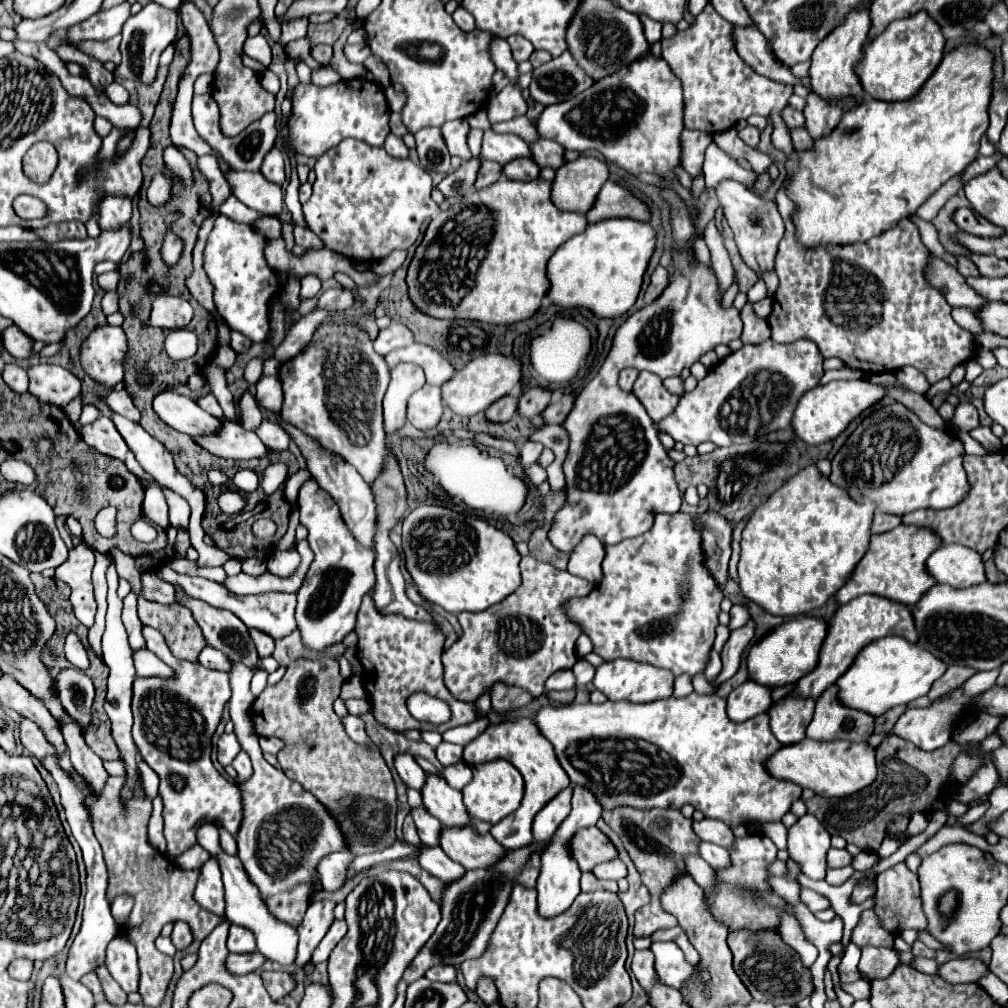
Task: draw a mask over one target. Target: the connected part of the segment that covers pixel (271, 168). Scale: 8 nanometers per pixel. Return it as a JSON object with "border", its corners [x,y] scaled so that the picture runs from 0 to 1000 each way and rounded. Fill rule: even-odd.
{"border":[[[270,147],[264,153],[258,171],[262,173],[264,179],[274,181],[274,183],[280,183],[284,179],[284,173],[282,173],[282,151],[276,149],[276,147]]]}

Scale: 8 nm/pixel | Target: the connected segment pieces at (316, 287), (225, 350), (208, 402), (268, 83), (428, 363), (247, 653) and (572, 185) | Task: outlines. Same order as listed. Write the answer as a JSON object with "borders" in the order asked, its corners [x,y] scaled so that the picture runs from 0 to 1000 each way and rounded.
{"borders":[[[[304,274],[300,278],[300,288],[298,288],[298,298],[304,298],[304,296],[312,296],[315,290],[317,290],[317,278],[313,274]]],[[[218,343],[216,349],[212,351],[212,357],[210,357],[210,361],[218,363],[220,367],[226,367],[232,359],[234,359],[234,349],[228,343]]],[[[202,391],[202,393],[198,393],[198,395],[194,397],[194,401],[196,401],[200,407],[204,407],[206,411],[210,411],[212,415],[220,415],[220,405],[218,405],[216,397],[212,395],[212,391]]],[[[262,69],[262,71],[258,73],[258,83],[260,83],[262,89],[266,89],[266,91],[270,91],[270,93],[276,93],[276,89],[278,89],[276,75],[274,75],[272,71],[268,71],[268,69]]],[[[413,339],[403,343],[403,345],[391,347],[391,349],[383,351],[381,355],[383,355],[387,365],[397,361],[397,359],[411,359],[411,361],[419,363],[421,371],[423,371],[423,379],[429,383],[438,383],[450,371],[450,363],[437,349],[433,349],[427,343],[413,341]]],[[[173,581],[173,583],[177,599],[189,605],[208,641],[216,643],[218,647],[222,647],[232,657],[240,657],[250,665],[256,663],[258,653],[254,649],[252,637],[246,629],[246,623],[240,619],[238,613],[220,613],[218,609],[208,609],[212,605],[208,599],[191,594],[178,581]]],[[[573,157],[554,167],[550,185],[548,185],[548,198],[556,208],[562,210],[583,210],[589,204],[589,198],[597,187],[597,183],[603,179],[603,163],[593,157]]]]}

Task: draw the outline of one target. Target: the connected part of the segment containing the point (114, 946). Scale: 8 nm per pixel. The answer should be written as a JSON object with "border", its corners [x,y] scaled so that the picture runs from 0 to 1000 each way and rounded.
{"border":[[[119,927],[119,931],[113,931],[107,937],[105,942],[105,960],[111,966],[111,970],[121,978],[123,984],[135,984],[139,962],[135,954],[135,940],[125,929]]]}

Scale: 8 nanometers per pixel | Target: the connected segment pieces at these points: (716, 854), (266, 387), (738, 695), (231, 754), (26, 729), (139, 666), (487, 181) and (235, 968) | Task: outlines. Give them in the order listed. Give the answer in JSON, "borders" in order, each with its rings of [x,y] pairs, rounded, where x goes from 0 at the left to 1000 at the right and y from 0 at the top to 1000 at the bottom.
{"borders":[[[[694,835],[692,837],[692,847],[708,861],[716,861],[722,857],[722,847],[716,839],[710,839],[710,837],[704,837],[704,835]]],[[[260,373],[256,377],[256,381],[254,381],[254,397],[266,409],[278,407],[278,403],[280,403],[280,381],[278,381],[278,375]]],[[[748,675],[734,679],[722,690],[722,710],[728,716],[740,716],[742,712],[762,706],[766,700],[766,683]]],[[[220,728],[218,730],[218,758],[226,760],[234,752],[236,746],[238,746],[238,738],[236,738],[234,728]]],[[[22,712],[22,716],[20,716],[20,736],[34,752],[54,748],[54,742],[46,736],[42,724],[32,714]]],[[[147,643],[141,645],[133,645],[131,647],[133,653],[133,663],[137,667],[137,671],[159,671],[159,673],[169,673],[173,667],[171,663],[167,663],[165,659],[159,657],[159,653],[155,649],[151,649]]],[[[478,159],[478,165],[474,169],[474,179],[472,179],[470,187],[482,187],[482,185],[490,183],[496,175],[498,175],[498,163],[486,161],[486,159]]],[[[248,944],[248,946],[228,946],[224,950],[224,962],[228,962],[230,966],[246,966],[252,964],[254,960],[258,960],[264,954],[264,948],[260,948],[258,944]]]]}

